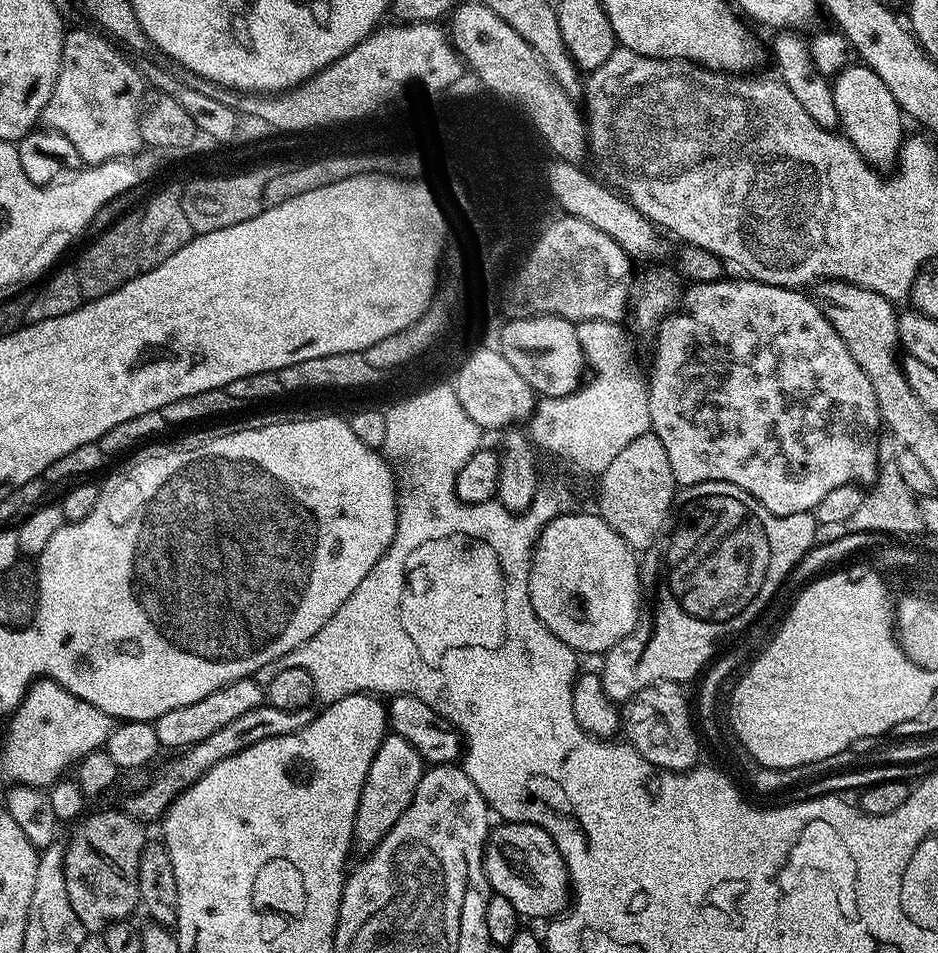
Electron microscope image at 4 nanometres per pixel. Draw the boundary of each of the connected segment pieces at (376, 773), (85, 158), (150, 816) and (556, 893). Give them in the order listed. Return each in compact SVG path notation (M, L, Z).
M395 734L385 735L378 754L374 754L374 762L370 762L366 782L358 798L358 810L354 814L352 838L357 849L374 849L382 838L386 838L386 834L390 834L394 822L398 822L398 818L406 814L406 806L410 806L414 790L424 777L425 771L423 758L418 754L418 750L414 750L414 746L410 746L410 742L406 742L406 738Z
M88 28L65 31L58 78L44 107L42 124L45 129L66 134L81 161L95 166L107 160L135 157L142 148L138 114L146 85L139 67L131 64L111 39Z
M263 702L257 708L242 714L226 726L222 726L216 733L210 734L208 738L203 738L197 744L193 744L183 754L177 755L180 756L177 760L170 761L145 788L138 789L125 804L122 804L123 811L141 822L159 821L168 811L170 805L176 801L177 796L180 796L194 782L198 782L198 778L202 778L202 774L206 774L214 766L218 766L218 762L262 742L266 738L282 738L282 734L294 734L309 725L316 715L318 715L317 711L310 706L280 710L269 702Z
M500 822L489 831L488 846L484 849L484 873L488 879L488 887L492 892L502 894L514 905L514 910L521 916L532 920L551 921L559 917L570 904L570 881L568 867L550 834L536 824L513 824Z

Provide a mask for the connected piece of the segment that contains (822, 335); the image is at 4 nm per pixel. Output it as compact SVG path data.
M721 278L708 283L691 283L685 292L683 289L679 307L669 311L654 332L656 353L652 356L652 369L648 374L646 372L652 423L650 431L659 438L662 446L666 446L666 454L670 457L670 470L677 485L730 482L746 490L746 494L750 494L758 502L762 502L762 506L766 506L770 514L779 516L812 512L818 502L822 502L822 498L826 498L826 494L830 494L830 490L836 489L837 486L871 485L876 478L876 446L881 435L879 432L882 432L882 421L878 402L874 398L874 386L870 386L870 378L866 378L862 366L854 362L850 350L846 350L846 342L838 338L838 330L830 326L811 295L803 296L803 291L763 284L760 280L739 279Z

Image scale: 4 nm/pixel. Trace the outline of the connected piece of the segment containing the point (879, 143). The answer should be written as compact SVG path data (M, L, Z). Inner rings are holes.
M853 62L843 68L831 81L831 85L834 110L838 110L840 119L839 131L855 146L867 164L877 170L891 169L897 163L900 146L906 139L906 117L900 111L894 94L890 94L890 86L886 86L886 82L882 82L874 70L865 68L860 62Z

